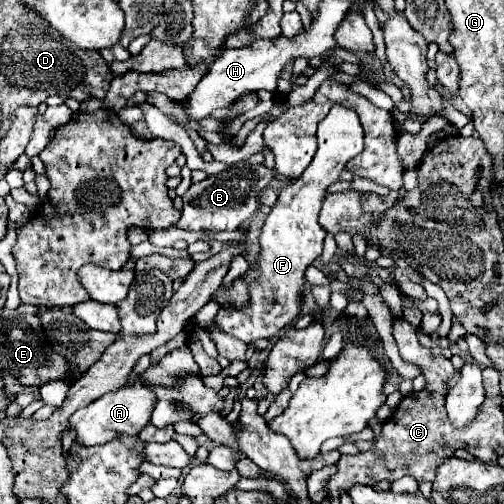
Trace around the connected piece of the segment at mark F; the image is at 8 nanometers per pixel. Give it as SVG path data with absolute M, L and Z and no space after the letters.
M334 104L317 128L317 140L319 148L313 162L305 168L301 178L279 190L279 200L263 224L263 232L259 236L259 266L251 266L251 270L243 274L243 278L249 282L249 308L215 318L215 324L221 332L239 338L245 344L251 344L257 338L273 338L299 314L305 268L317 256L321 256L327 234L327 230L317 222L321 202L327 196L327 188L339 180L339 174L345 170L347 162L364 149L364 130L357 112L353 108Z

